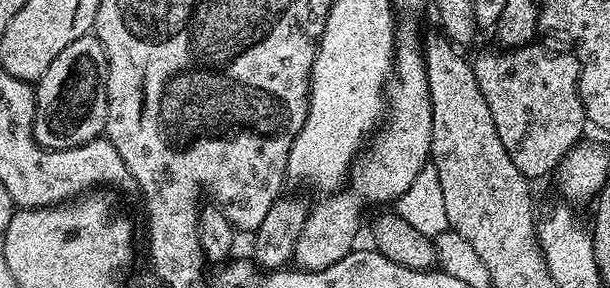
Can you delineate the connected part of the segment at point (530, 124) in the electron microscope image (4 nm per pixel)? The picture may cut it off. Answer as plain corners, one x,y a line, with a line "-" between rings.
536,47
484,52
474,60
476,81
486,98
486,106
490,106
490,114
494,118
498,138
502,138
502,146
506,146
506,154
510,154
510,162
514,162
514,166
518,166
521,174
532,182
536,182
539,176
551,177
569,150
581,143
583,136
580,135
583,134
584,128
586,129
584,103
578,87
580,61
569,53
567,56
564,52
552,53

